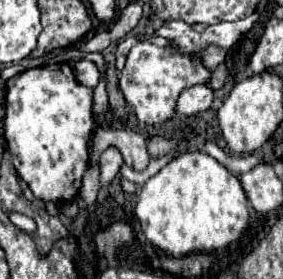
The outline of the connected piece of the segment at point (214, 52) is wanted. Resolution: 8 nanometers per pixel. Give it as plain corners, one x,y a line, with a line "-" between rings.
208,46
208,50
206,50
204,56
202,56
202,64
208,66
208,68
216,68
216,66
220,66
224,60
226,60
226,50
222,50
222,48
218,48
218,46

